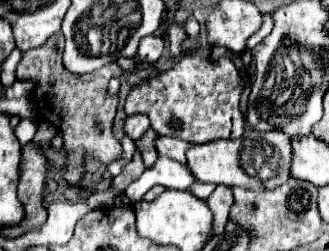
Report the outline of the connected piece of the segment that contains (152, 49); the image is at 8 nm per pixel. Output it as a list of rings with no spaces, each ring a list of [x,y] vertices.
[[[158,31],[140,41],[138,53],[136,53],[136,59],[140,63],[150,63],[152,65],[152,63],[158,61],[160,55],[162,55],[162,37],[158,35]]]

